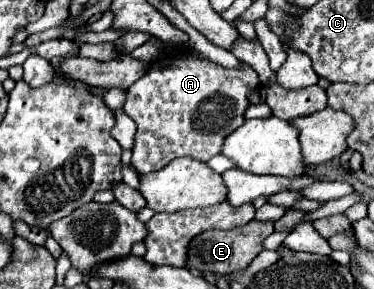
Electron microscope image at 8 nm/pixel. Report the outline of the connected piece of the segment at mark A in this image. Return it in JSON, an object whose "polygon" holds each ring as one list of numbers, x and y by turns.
{"polygon":[[189,49,175,53,171,57,163,57,157,63,153,63,141,79,137,79,127,89,127,101,125,111,127,115,137,123,135,133,135,145,133,145,133,167,139,173,151,173,159,167,167,165,173,159,179,157,193,157,197,161,207,161,213,155,219,153,219,147,223,139,243,125,245,111,249,107,249,91,257,89,261,85,259,75,253,67,241,63,237,69,225,69,209,59,195,57]]}

